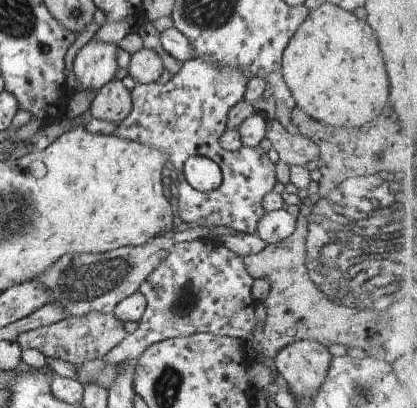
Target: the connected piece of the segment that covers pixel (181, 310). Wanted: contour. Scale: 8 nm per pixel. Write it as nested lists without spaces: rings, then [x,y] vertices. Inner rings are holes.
[[[200,238],[177,242],[171,253],[139,286],[139,291],[146,297],[147,307],[138,329],[127,334],[104,360],[110,364],[124,364],[136,360],[151,344],[196,332],[241,340],[250,338],[259,322],[251,293],[253,282],[243,257],[218,240]]]

